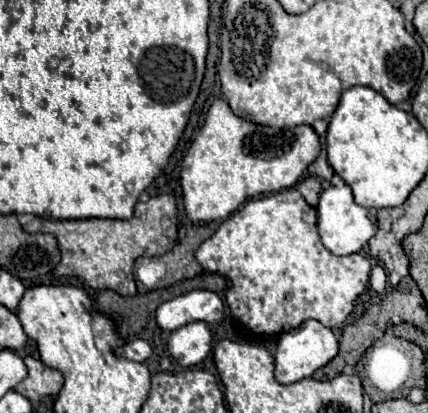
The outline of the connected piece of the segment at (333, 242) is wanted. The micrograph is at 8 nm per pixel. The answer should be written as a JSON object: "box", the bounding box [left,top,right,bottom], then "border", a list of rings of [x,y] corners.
{"box":[318,185,378,255],"border":[[[342,185],[342,187],[328,187],[322,191],[318,203],[318,231],[324,247],[330,253],[352,255],[362,251],[362,247],[370,241],[370,237],[376,235],[378,227],[376,221],[372,219],[372,213],[354,201],[352,189],[348,185]]]}

